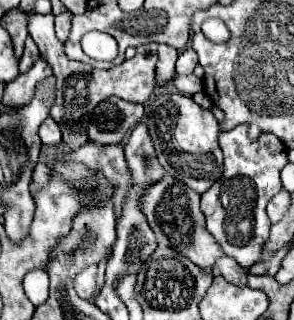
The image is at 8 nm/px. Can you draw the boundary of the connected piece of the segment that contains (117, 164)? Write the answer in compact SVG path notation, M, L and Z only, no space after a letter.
M91 142L72 153L72 159L78 159L91 169L102 169L108 179L116 179L116 195L112 197L116 217L122 217L122 207L128 193L134 187L132 173L128 169L128 161L124 157L122 145L97 145Z

